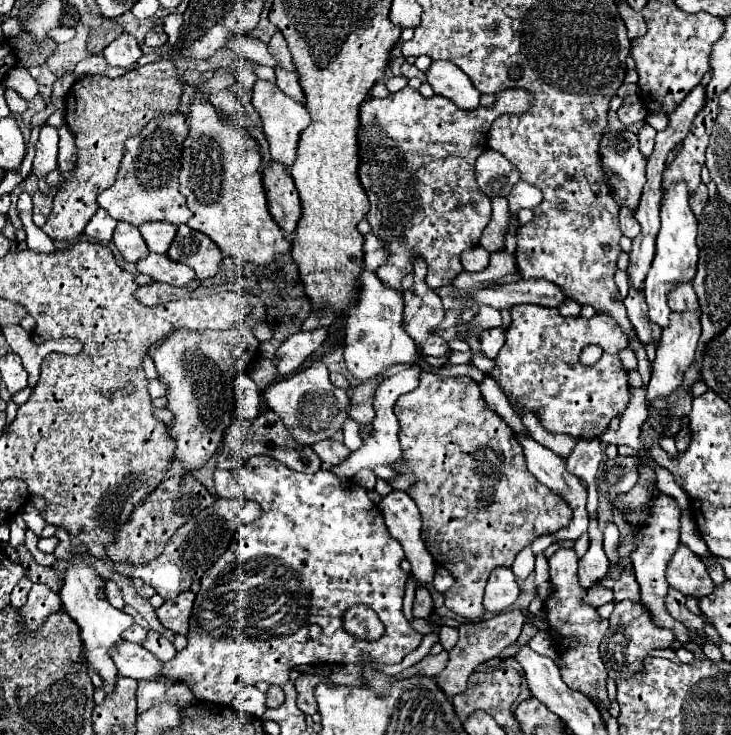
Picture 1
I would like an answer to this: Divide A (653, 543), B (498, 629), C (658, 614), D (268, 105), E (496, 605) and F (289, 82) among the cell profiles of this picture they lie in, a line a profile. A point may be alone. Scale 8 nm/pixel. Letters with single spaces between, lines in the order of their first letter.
A C
B
D
E
F

